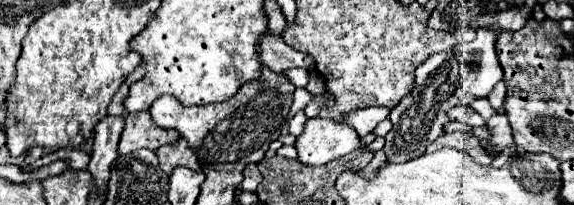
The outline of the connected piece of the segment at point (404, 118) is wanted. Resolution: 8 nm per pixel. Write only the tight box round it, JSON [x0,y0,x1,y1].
[385,27,503,165]

